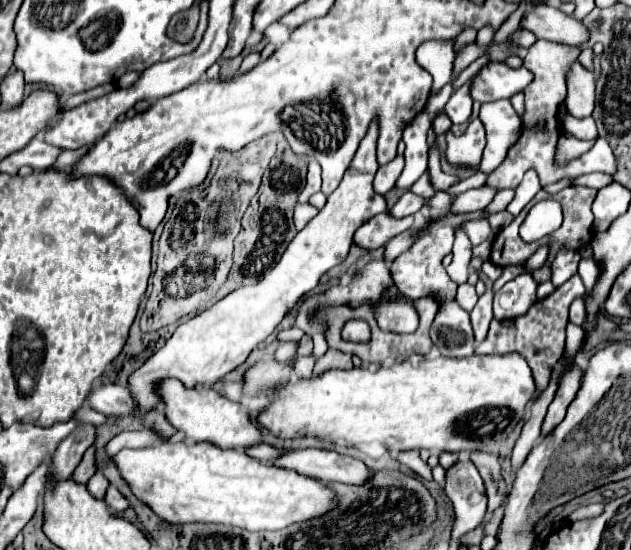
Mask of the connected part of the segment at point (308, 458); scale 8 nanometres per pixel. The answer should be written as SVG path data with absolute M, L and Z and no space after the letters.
M291 450L271 462L287 470L297 470L309 478L321 478L323 482L343 482L343 484L361 484L369 478L369 468L351 456L337 454L333 450Z

